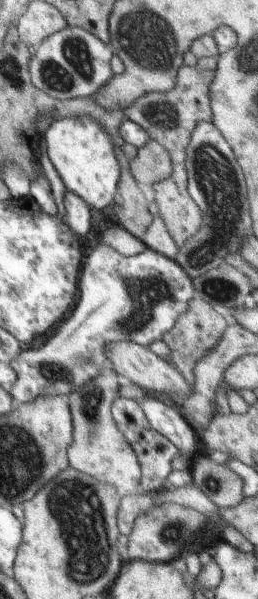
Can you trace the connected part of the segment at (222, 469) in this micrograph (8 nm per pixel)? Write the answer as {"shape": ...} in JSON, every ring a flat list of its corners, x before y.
{"shape":[[196,457,189,471,202,493,218,508,234,508,242,497,242,479,225,463,215,463,208,457]]}

